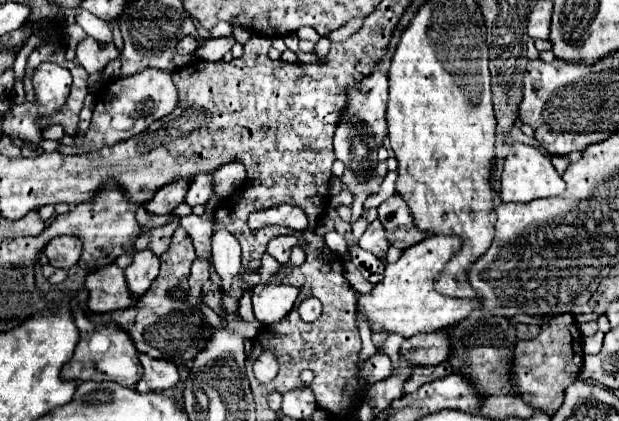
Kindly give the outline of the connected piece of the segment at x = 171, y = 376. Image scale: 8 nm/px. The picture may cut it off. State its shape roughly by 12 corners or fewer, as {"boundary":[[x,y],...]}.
{"boundary":[[139,354],[145,368],[139,392],[163,392],[179,384],[173,362]]}

